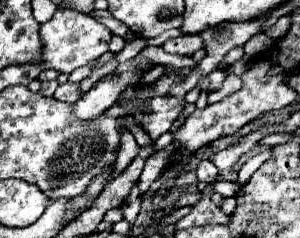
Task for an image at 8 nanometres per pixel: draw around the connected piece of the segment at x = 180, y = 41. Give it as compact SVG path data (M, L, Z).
M178 36L178 38L170 38L162 48L170 54L192 56L196 50L202 48L202 38L200 36Z

